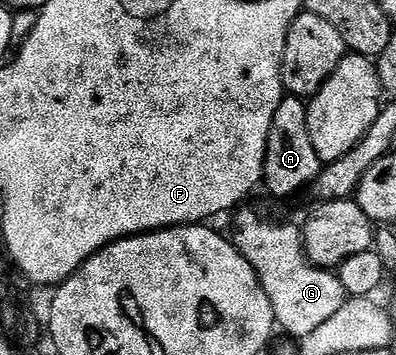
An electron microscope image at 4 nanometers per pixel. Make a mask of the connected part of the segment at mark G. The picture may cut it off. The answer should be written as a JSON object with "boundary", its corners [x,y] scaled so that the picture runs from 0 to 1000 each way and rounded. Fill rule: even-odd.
{"boundary":[[[631,580],[596,589],[583,673],[588,690],[634,738],[634,761],[654,783],[674,839],[684,839],[684,873],[702,927],[722,949],[763,952],[793,938],[816,907],[831,904],[876,842],[866,794],[856,794],[848,763],[801,755],[770,713],[770,670],[758,639],[740,631],[697,631],[657,608]]]}

